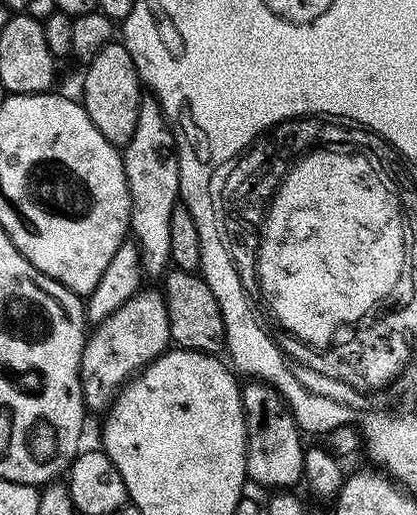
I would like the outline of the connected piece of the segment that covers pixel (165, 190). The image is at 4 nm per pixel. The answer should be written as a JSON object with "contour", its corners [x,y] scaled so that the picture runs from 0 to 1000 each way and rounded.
{"contour":[[[343,190],[326,258],[317,258],[317,274],[293,293],[293,318],[312,377],[312,449],[341,487],[341,524],[353,536],[386,536],[408,511],[403,460],[412,454],[412,406],[432,394],[432,320],[417,250],[376,192]]]}

